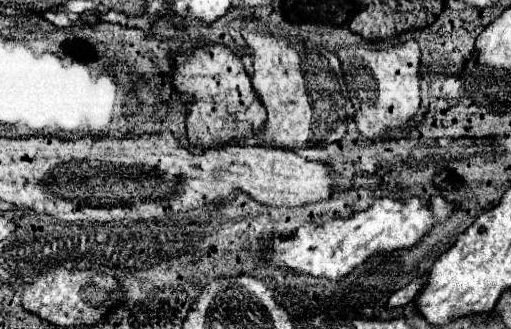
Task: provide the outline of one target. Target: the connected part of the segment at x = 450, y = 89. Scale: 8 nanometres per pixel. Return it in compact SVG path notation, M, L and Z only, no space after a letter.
M452 76L452 78L446 78L442 92L444 92L444 96L448 96L456 102L458 96L460 96L460 86L462 86L462 80L458 76Z

